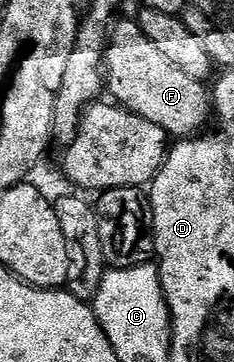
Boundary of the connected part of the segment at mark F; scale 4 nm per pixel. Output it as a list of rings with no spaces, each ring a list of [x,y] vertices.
[[[119,20],[113,26],[106,47],[104,85],[113,100],[123,109],[164,127],[174,139],[197,137],[212,121],[212,93],[203,82],[192,79],[156,48],[156,43],[144,35],[137,20]]]

